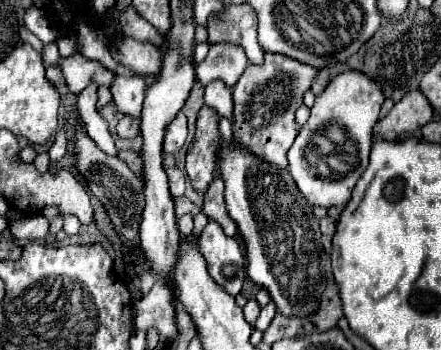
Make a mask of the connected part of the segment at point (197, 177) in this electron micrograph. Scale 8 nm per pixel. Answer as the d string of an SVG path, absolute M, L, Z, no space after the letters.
M203 107L197 119L197 133L187 149L187 175L195 191L205 193L217 171L217 147L221 133L217 129L219 115L211 107Z

